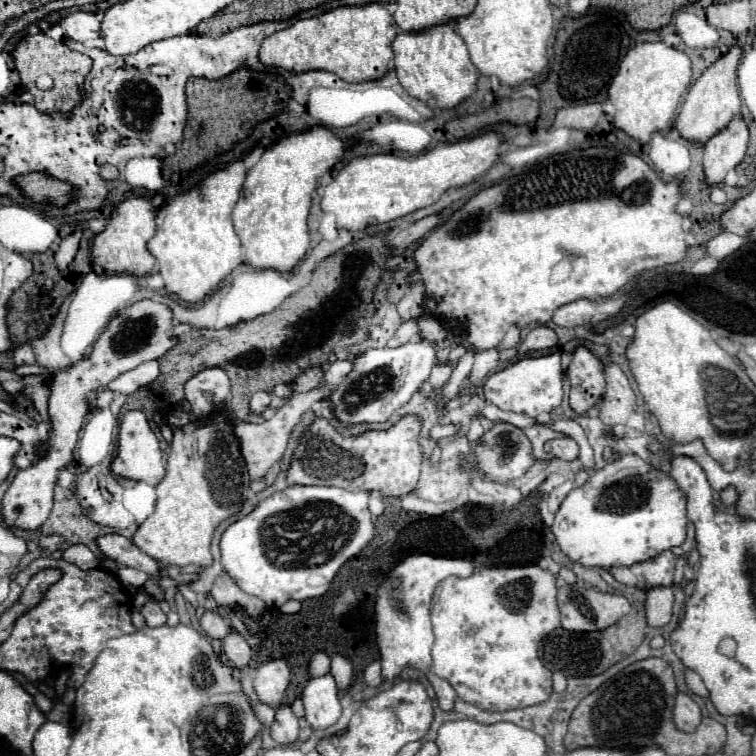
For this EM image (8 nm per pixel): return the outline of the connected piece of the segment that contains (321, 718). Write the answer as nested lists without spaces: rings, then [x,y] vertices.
[[[333,676],[311,678],[303,688],[303,704],[305,704],[305,720],[313,730],[325,730],[333,726],[341,716],[339,694]]]

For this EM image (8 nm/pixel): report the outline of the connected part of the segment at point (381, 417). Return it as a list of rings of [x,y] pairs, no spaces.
[[[429,340],[409,342],[397,348],[367,348],[353,356],[353,370],[329,394],[333,414],[341,424],[387,422],[389,416],[407,404],[415,392],[429,380],[435,366],[435,346]]]

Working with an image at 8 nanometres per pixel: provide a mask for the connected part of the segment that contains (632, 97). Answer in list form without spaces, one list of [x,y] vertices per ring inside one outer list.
[[[643,42],[633,46],[619,64],[619,70],[608,86],[608,102],[603,103],[603,110],[613,118],[615,128],[623,130],[629,138],[637,140],[639,144],[647,144],[655,132],[661,132],[671,124],[679,100],[687,92],[689,84],[691,84],[691,60],[687,58],[685,52],[669,48],[663,42]]]

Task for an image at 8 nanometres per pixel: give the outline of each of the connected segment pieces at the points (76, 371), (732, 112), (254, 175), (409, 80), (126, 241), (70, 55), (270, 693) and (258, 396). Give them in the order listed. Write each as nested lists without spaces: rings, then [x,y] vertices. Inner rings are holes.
[[[151,300],[135,302],[133,306],[129,306],[109,322],[107,330],[97,340],[89,358],[65,370],[53,372],[53,386],[49,396],[49,416],[53,422],[53,430],[47,440],[47,450],[45,456],[39,462],[35,462],[31,468],[19,470],[13,482],[9,484],[1,502],[1,514],[5,526],[19,528],[19,530],[37,530],[49,518],[53,508],[53,488],[57,484],[59,468],[69,466],[73,462],[77,436],[85,422],[89,406],[97,396],[97,390],[101,386],[107,386],[119,374],[129,372],[147,360],[159,360],[177,342],[177,338],[171,332],[173,332],[173,318],[167,306]]]
[[[733,46],[725,56],[721,56],[715,64],[711,64],[697,82],[689,88],[689,94],[683,102],[683,108],[675,120],[675,128],[681,134],[681,138],[695,142],[699,146],[705,146],[705,142],[721,132],[733,118],[741,112],[741,96],[737,88],[737,64],[741,58],[741,48]]]
[[[317,126],[305,134],[291,134],[267,148],[261,160],[247,172],[239,202],[233,210],[233,226],[245,248],[245,262],[255,270],[291,272],[309,248],[307,214],[319,178],[345,156],[345,140]]]
[[[441,24],[433,26],[419,34],[407,34],[401,32],[395,42],[395,72],[399,72],[401,86],[417,100],[429,102],[429,98],[435,98],[435,108],[457,108],[465,98],[469,98],[477,90],[477,78],[479,70],[473,66],[467,46],[463,38],[455,32],[453,24]]]
[[[129,194],[125,202],[121,202],[113,214],[111,220],[99,236],[93,240],[93,262],[99,264],[105,272],[117,272],[117,274],[133,274],[133,276],[147,276],[155,270],[155,258],[147,250],[149,238],[155,234],[155,212],[149,198],[139,198],[135,194]]]
[[[29,34],[15,46],[13,60],[15,60],[15,68],[21,76],[21,82],[35,96],[35,108],[39,112],[43,112],[43,114],[69,114],[85,98],[83,82],[85,82],[93,62],[89,56],[69,50],[63,42],[55,42],[53,38],[49,38],[45,34],[35,34],[35,36]],[[39,74],[49,74],[53,78],[55,86],[51,90],[39,90],[35,86],[35,80]]]
[[[271,660],[261,664],[253,680],[253,688],[257,692],[259,702],[277,708],[289,686],[289,680],[291,680],[291,670],[285,660]]]
[[[255,392],[251,396],[251,400],[249,400],[249,412],[251,414],[261,414],[269,406],[269,402],[271,402],[271,394],[267,394],[267,392]]]

